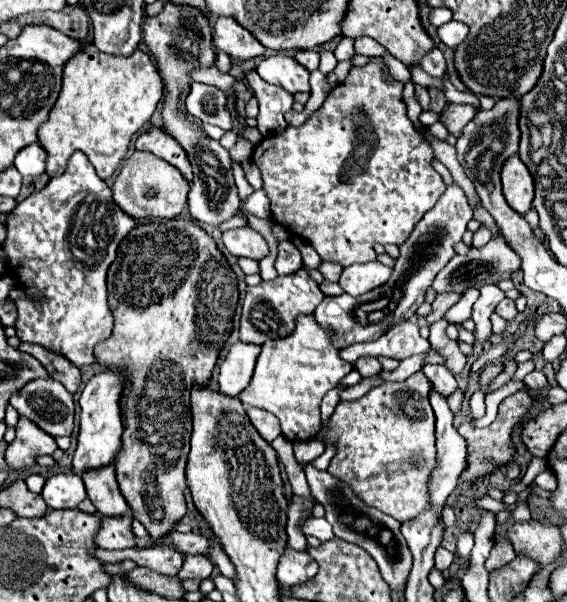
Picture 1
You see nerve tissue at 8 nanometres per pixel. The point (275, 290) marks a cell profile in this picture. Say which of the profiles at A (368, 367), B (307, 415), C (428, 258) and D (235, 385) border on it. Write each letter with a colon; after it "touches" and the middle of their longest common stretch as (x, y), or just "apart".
A: apart
B: touches (291, 333)
C: touches (317, 305)
D: touches (250, 343)

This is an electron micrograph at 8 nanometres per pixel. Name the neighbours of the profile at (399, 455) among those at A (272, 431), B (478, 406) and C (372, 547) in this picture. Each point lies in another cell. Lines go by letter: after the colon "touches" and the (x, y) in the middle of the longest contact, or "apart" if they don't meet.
A: apart
B: apart
C: touches (362, 499)

